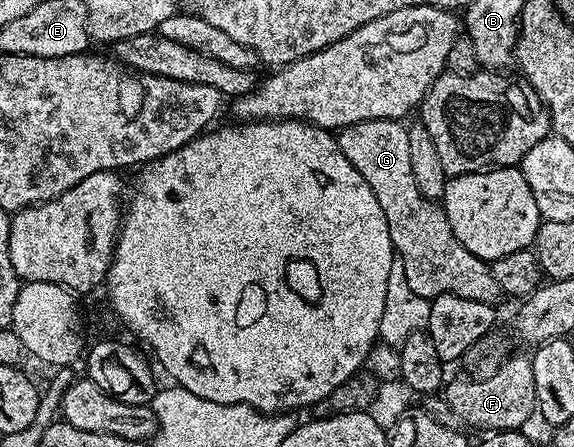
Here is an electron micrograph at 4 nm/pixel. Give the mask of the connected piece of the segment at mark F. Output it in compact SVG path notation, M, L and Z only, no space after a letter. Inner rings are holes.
M509 355L492 371L489 377L480 377L477 381L472 377L456 377L453 381L451 378L442 389L446 403L450 403L450 411L454 411L465 426L473 425L483 431L523 430L524 424L531 419L532 413L534 417L538 409L531 356Z

